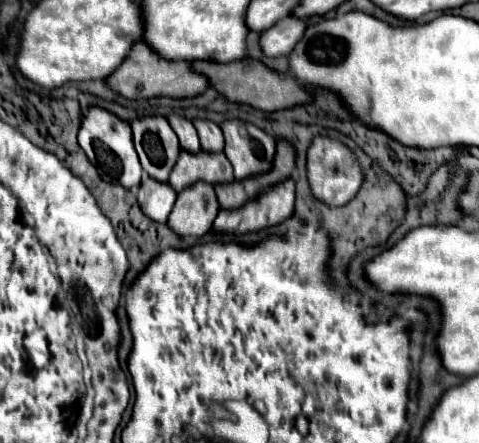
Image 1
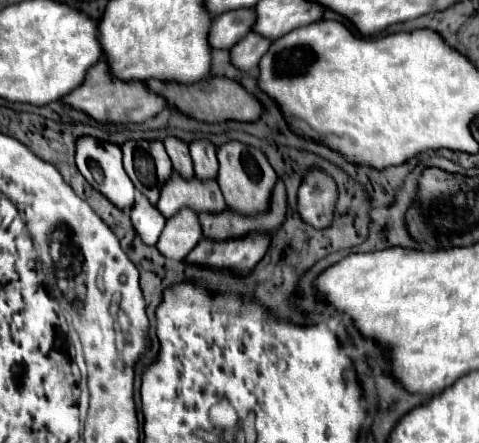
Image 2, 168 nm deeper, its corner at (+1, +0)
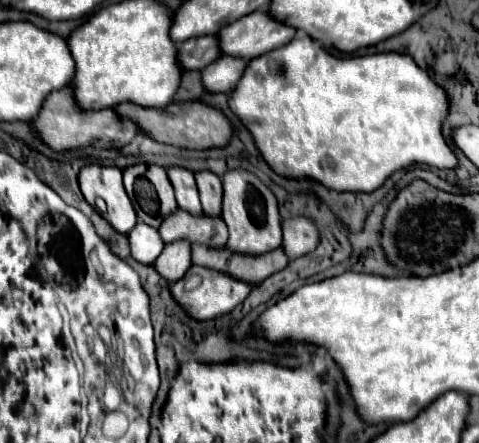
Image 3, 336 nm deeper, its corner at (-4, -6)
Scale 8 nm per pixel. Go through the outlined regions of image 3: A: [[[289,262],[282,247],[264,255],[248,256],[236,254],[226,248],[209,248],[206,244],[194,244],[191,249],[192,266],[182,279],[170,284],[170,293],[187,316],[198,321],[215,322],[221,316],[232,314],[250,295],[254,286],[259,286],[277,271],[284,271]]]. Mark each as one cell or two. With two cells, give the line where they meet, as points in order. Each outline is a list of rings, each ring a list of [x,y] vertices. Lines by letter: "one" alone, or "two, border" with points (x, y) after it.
A: two, border (192, 265), (210, 267), (241, 279), (253, 286)

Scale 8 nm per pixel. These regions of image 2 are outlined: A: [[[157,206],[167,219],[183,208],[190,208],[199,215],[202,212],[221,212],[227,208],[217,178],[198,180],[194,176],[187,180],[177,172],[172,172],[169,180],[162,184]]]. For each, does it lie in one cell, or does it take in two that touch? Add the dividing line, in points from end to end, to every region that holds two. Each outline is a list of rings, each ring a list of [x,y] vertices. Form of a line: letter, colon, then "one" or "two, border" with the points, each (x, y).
A: one

